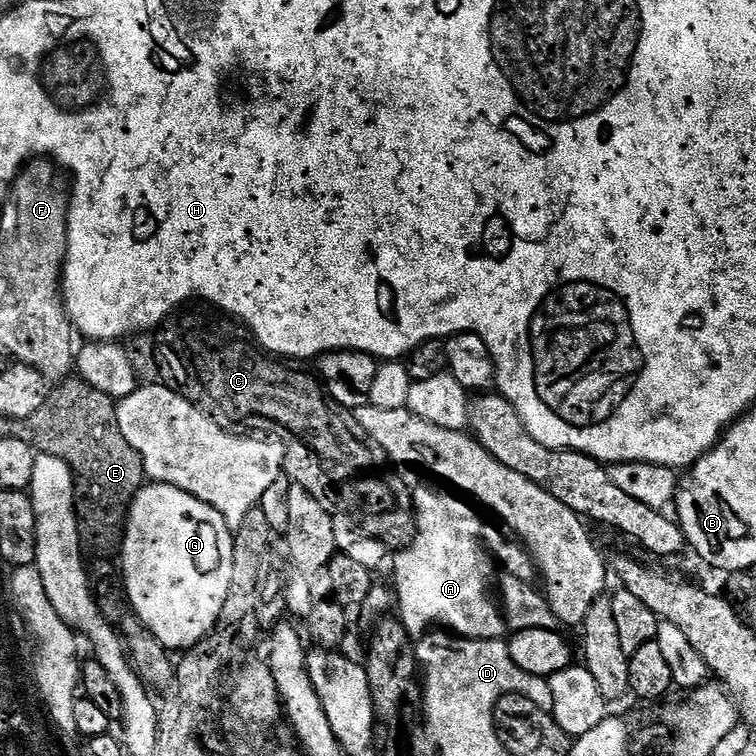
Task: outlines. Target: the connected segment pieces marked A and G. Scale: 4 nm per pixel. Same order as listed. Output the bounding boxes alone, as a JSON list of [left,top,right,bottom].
[[392,488,506,640],[118,483,236,650]]

